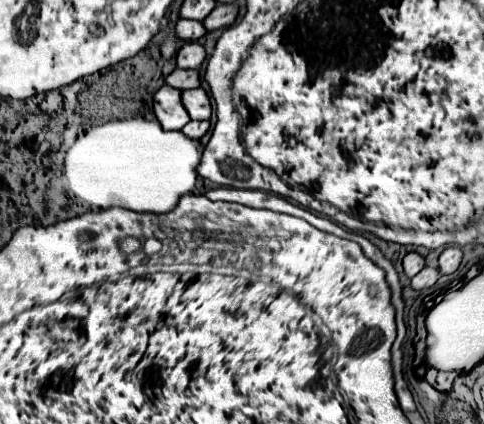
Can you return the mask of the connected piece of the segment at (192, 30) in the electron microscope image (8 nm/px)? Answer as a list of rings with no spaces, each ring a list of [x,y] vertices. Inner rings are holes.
[[[181,18],[179,22],[177,22],[177,36],[179,38],[183,38],[183,40],[199,40],[201,36],[205,36],[207,34],[207,30],[205,30],[205,26],[203,26],[203,22],[201,20],[185,20],[185,18]]]

